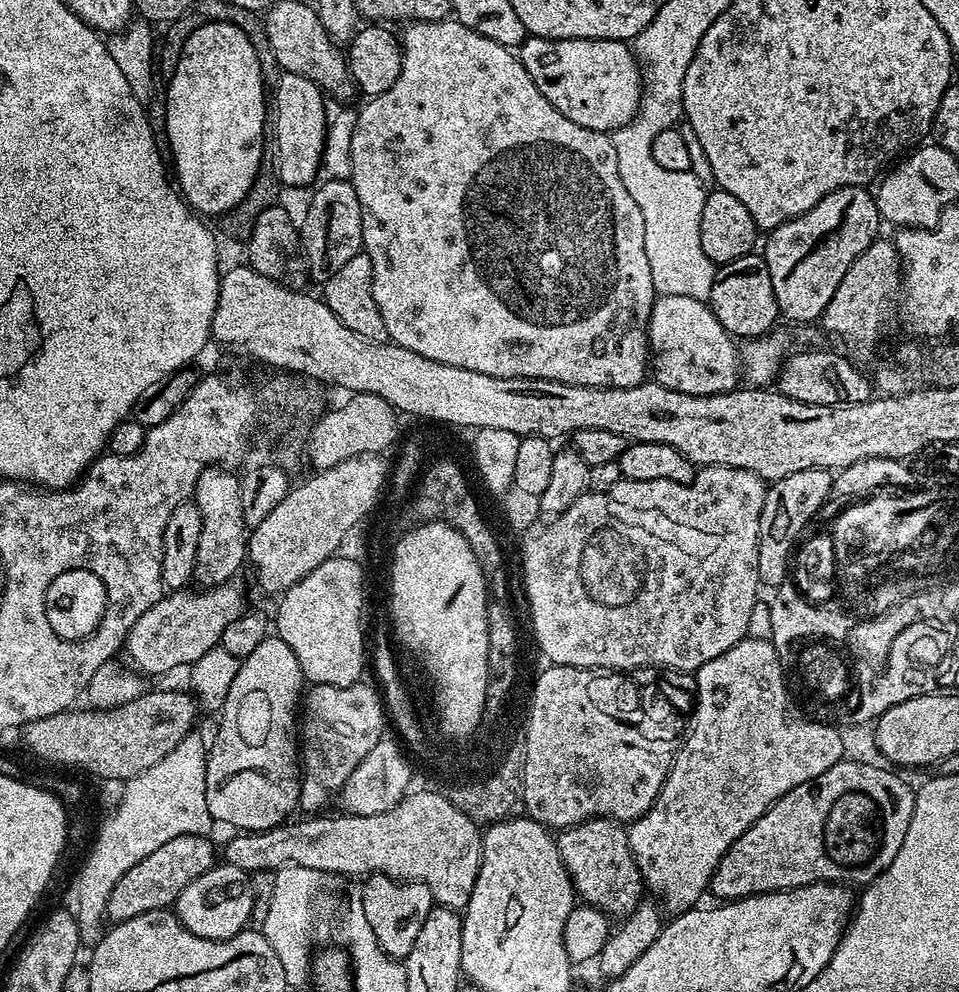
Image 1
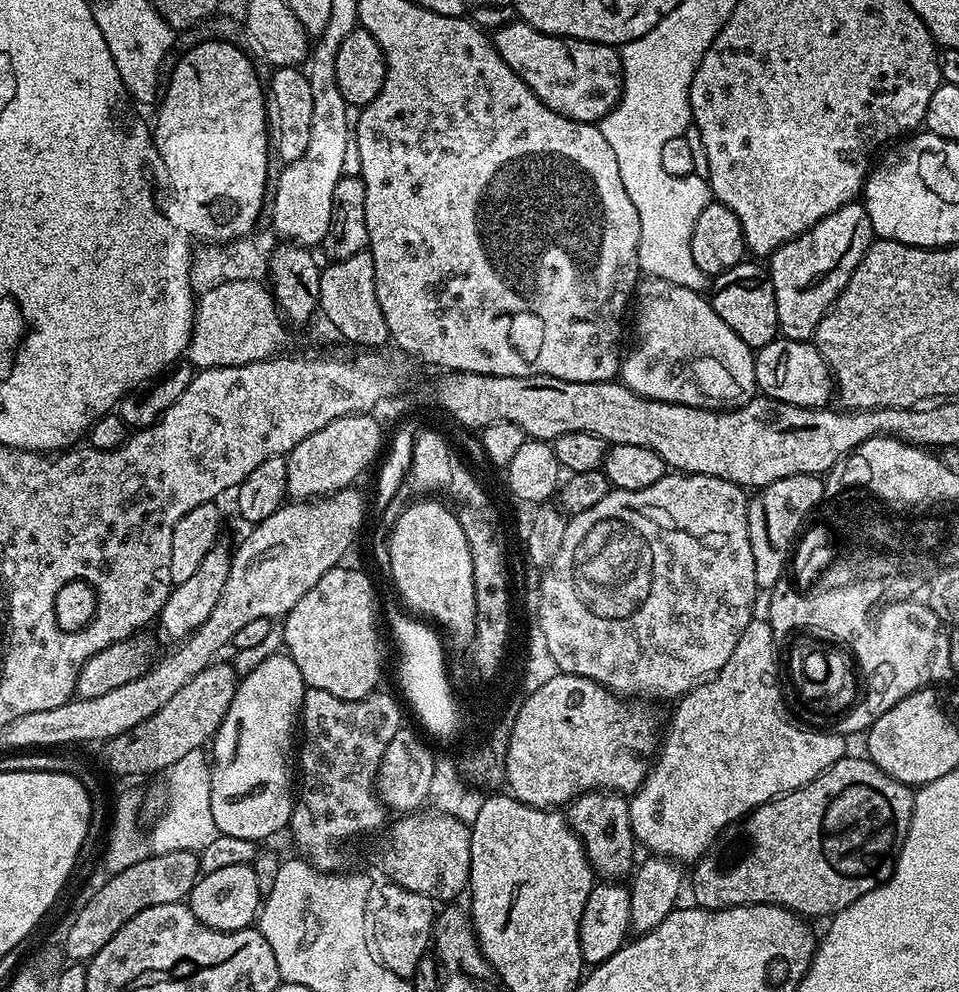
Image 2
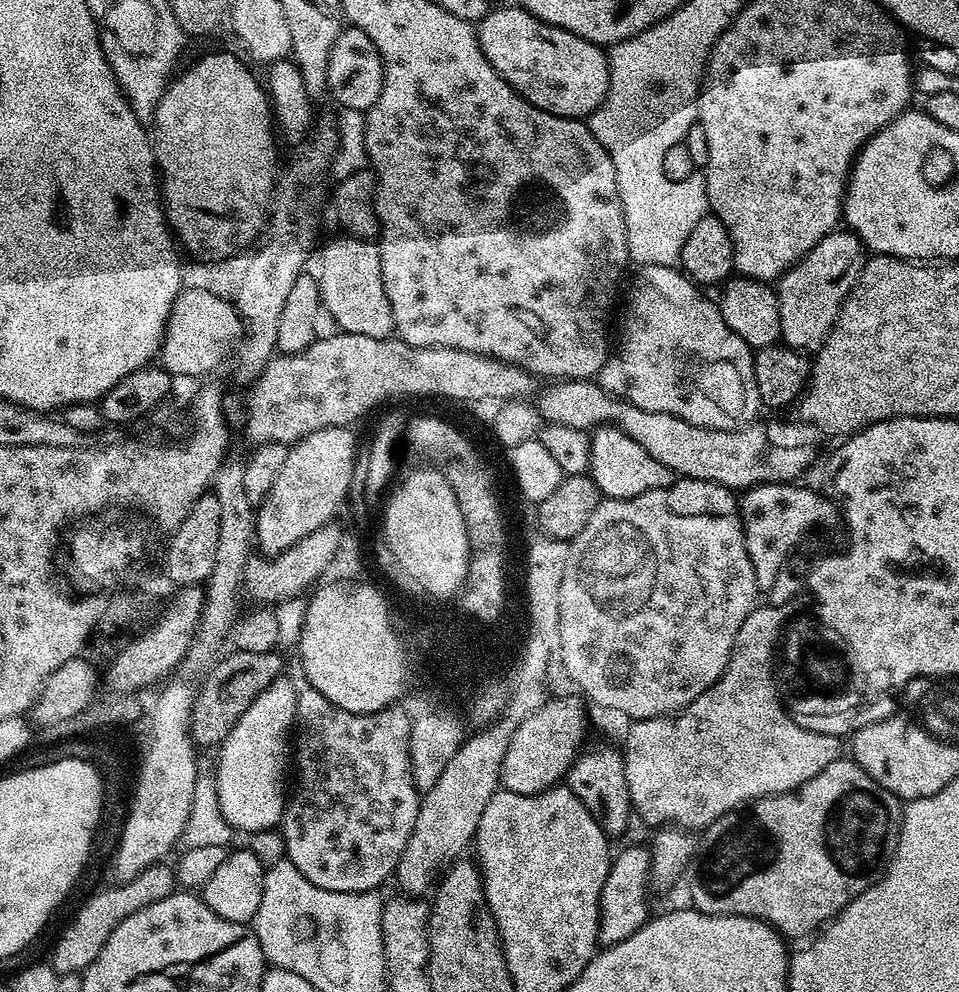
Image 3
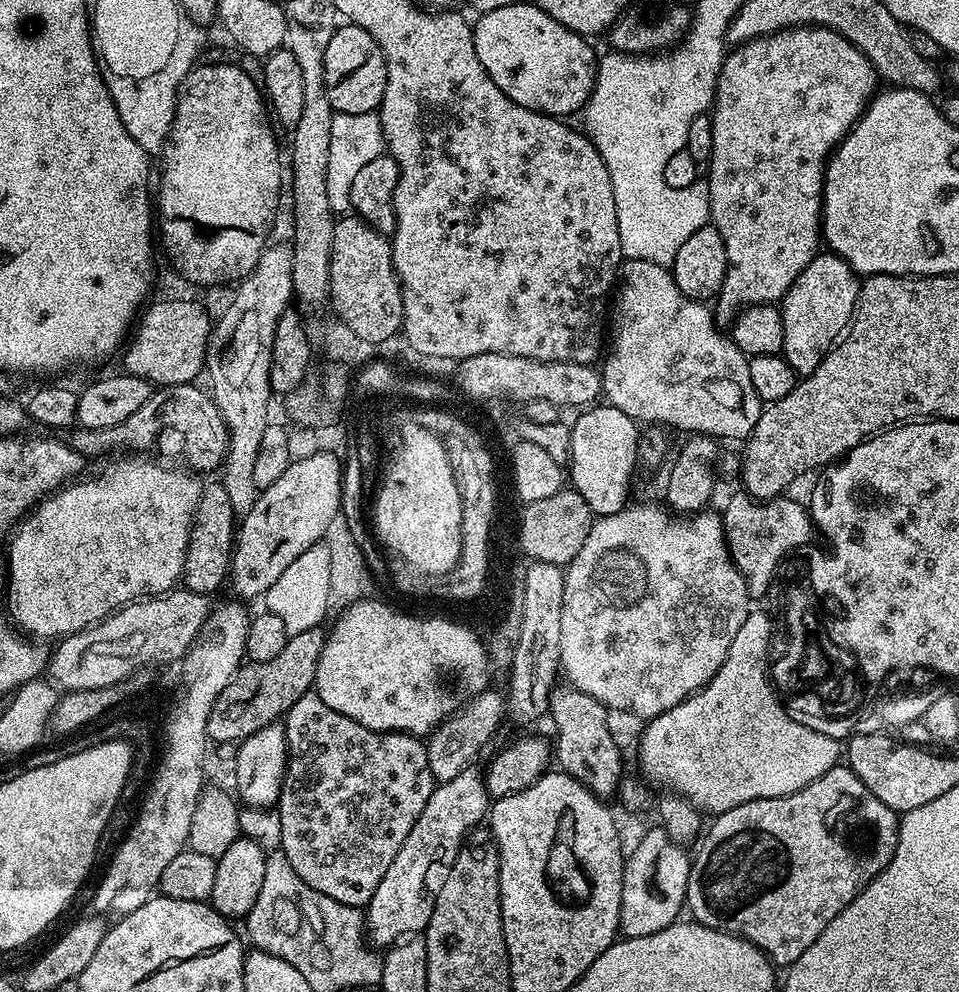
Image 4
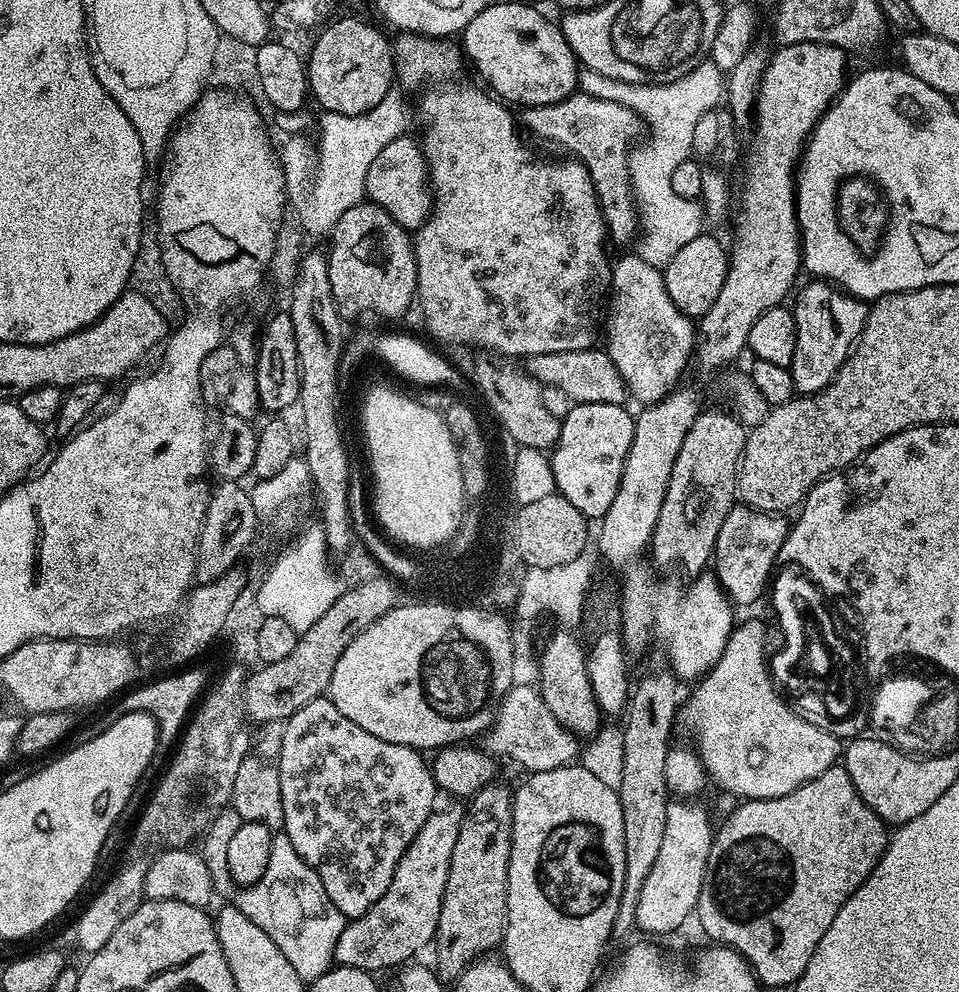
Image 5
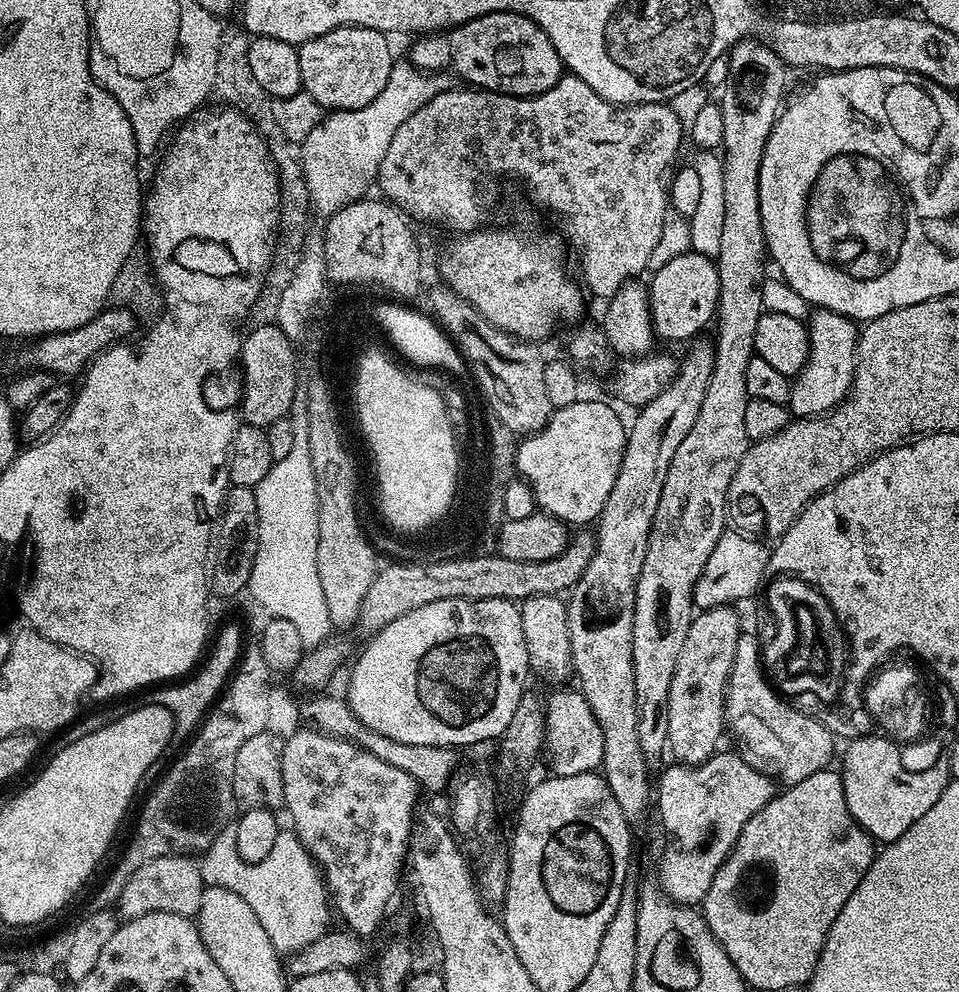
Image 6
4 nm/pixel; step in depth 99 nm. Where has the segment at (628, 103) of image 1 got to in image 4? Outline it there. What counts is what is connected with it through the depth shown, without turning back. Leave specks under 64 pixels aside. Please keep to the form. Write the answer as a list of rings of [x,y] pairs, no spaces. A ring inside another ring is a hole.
[[[517,2],[514,6],[502,6],[502,10],[490,10],[475,21],[472,37],[474,50],[478,54],[478,62],[490,74],[494,86],[506,94],[518,106],[526,106],[526,110],[541,112],[547,116],[557,118],[572,118],[575,112],[579,113],[592,97],[592,87],[596,85],[597,53],[592,53],[592,48],[585,37],[574,30],[562,26],[550,14],[546,14],[535,2]]]

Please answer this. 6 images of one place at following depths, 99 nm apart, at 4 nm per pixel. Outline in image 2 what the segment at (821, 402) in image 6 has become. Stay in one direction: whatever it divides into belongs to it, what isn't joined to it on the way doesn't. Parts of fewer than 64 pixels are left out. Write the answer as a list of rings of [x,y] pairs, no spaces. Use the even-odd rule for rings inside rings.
[[[853,202],[826,214],[810,231],[772,253],[770,275],[780,323],[778,332],[783,339],[811,341],[815,337],[818,322],[822,322],[846,282],[850,282],[850,274],[862,262],[873,239],[870,214],[863,203]]]

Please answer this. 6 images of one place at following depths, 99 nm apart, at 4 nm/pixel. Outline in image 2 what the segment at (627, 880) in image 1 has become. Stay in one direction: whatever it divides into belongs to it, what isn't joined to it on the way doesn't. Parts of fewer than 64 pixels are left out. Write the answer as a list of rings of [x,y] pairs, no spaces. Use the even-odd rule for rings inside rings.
[[[607,790],[583,792],[567,805],[566,815],[597,877],[608,882],[620,882],[633,871],[632,851],[638,848],[638,841],[630,826],[628,800],[621,793]]]

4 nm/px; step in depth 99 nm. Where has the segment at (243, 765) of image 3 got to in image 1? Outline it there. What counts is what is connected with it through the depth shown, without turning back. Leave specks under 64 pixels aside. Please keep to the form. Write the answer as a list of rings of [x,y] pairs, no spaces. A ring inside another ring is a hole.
[[[269,634],[266,639],[254,649],[251,654],[243,657],[240,661],[240,669],[234,675],[234,680],[230,684],[229,693],[226,694],[224,707],[219,713],[220,729],[216,732],[216,741],[211,741],[208,748],[208,765],[206,766],[206,806],[210,810],[213,821],[229,824],[232,830],[240,832],[265,832],[274,826],[285,823],[293,815],[292,810],[296,810],[300,803],[300,778],[302,775],[302,764],[298,759],[298,709],[302,704],[302,693],[305,691],[306,681],[302,670],[298,666],[298,658],[294,658],[294,650],[286,646],[280,637]]]

